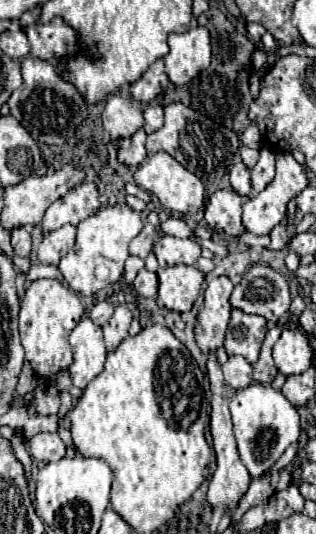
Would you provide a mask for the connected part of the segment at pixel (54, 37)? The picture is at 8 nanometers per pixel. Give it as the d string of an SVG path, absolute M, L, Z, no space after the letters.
M59 17L47 25L35 23L25 33L31 43L31 55L37 59L63 59L79 49L77 33Z

